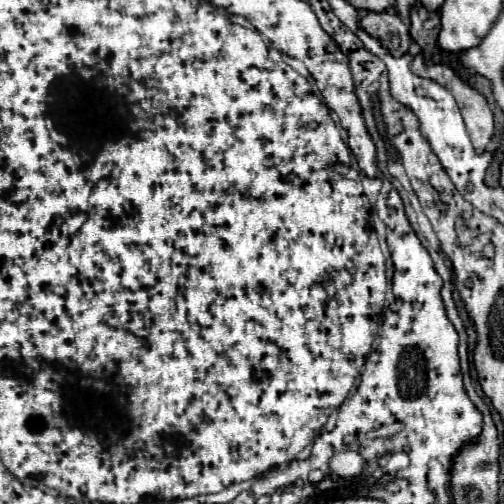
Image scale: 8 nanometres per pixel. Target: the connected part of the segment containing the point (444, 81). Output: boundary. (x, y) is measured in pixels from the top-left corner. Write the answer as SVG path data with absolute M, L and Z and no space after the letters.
M436 65L436 73L432 81L440 83L454 95L476 153L484 153L494 131L492 111L486 99L478 91L474 91L467 82L458 79L458 75L450 67Z

